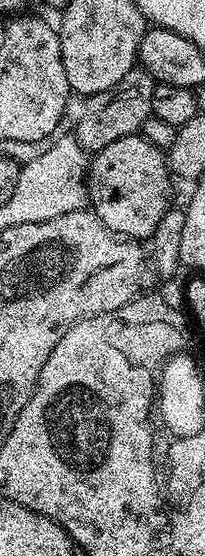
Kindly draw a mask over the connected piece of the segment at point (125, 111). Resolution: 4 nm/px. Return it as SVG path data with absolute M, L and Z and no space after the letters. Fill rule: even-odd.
M138 70L133 73L132 79L122 80L115 88L85 97L83 117L80 118L73 133L78 145L88 154L97 154L100 150L104 150L104 146L112 146L112 142L120 138L128 138L141 133L146 119L154 114L152 90L155 83L155 79L149 73L145 70Z

